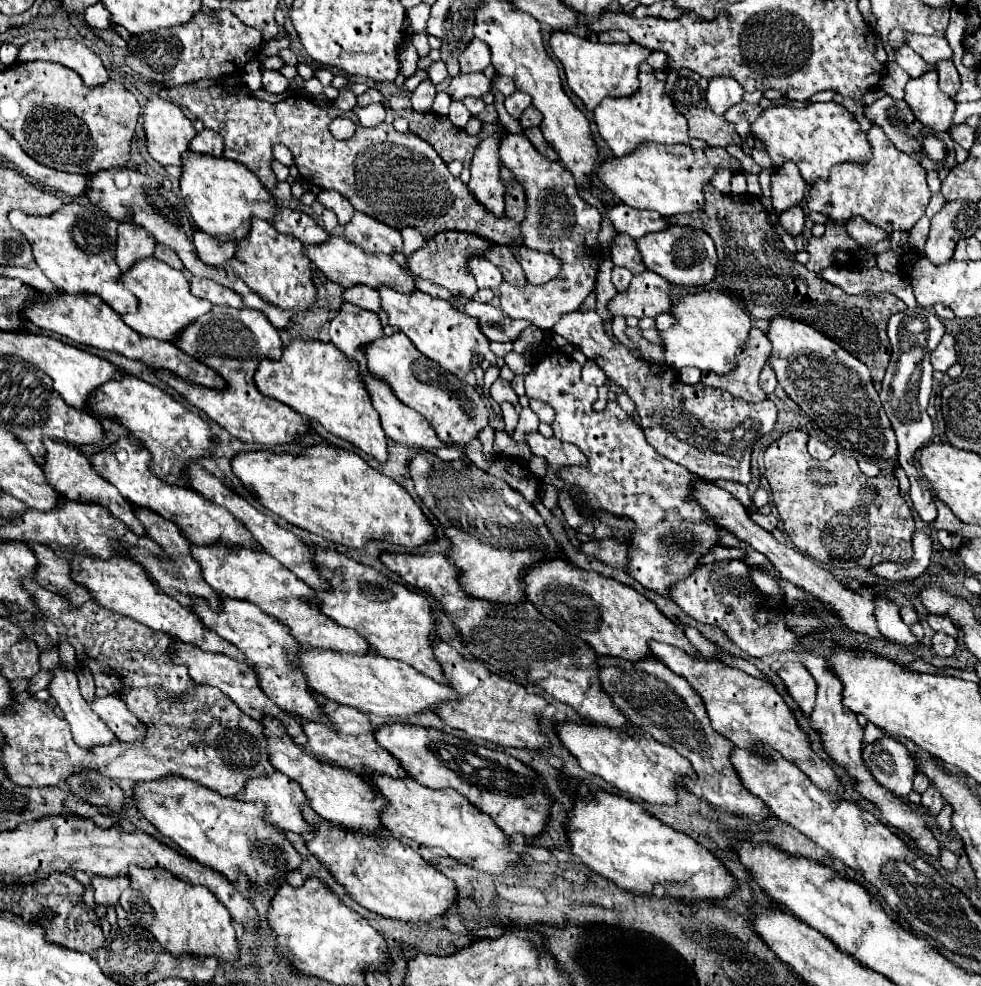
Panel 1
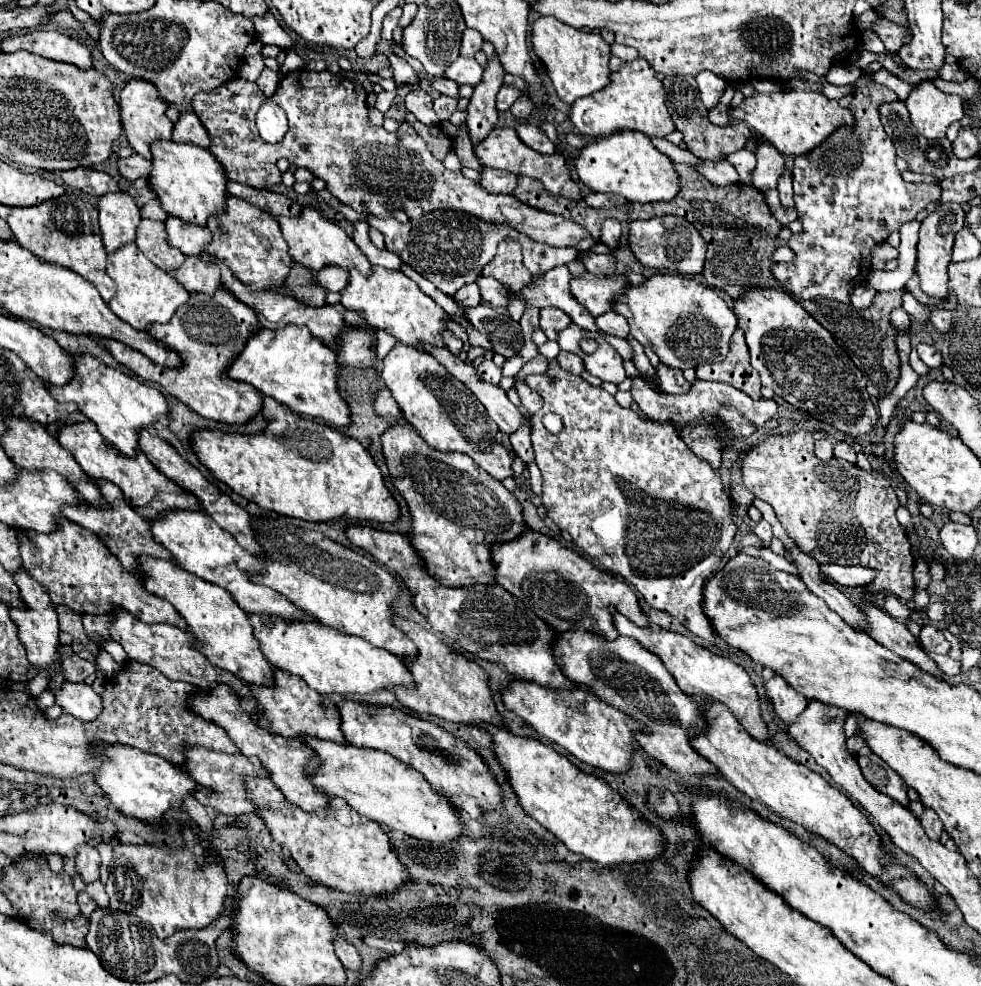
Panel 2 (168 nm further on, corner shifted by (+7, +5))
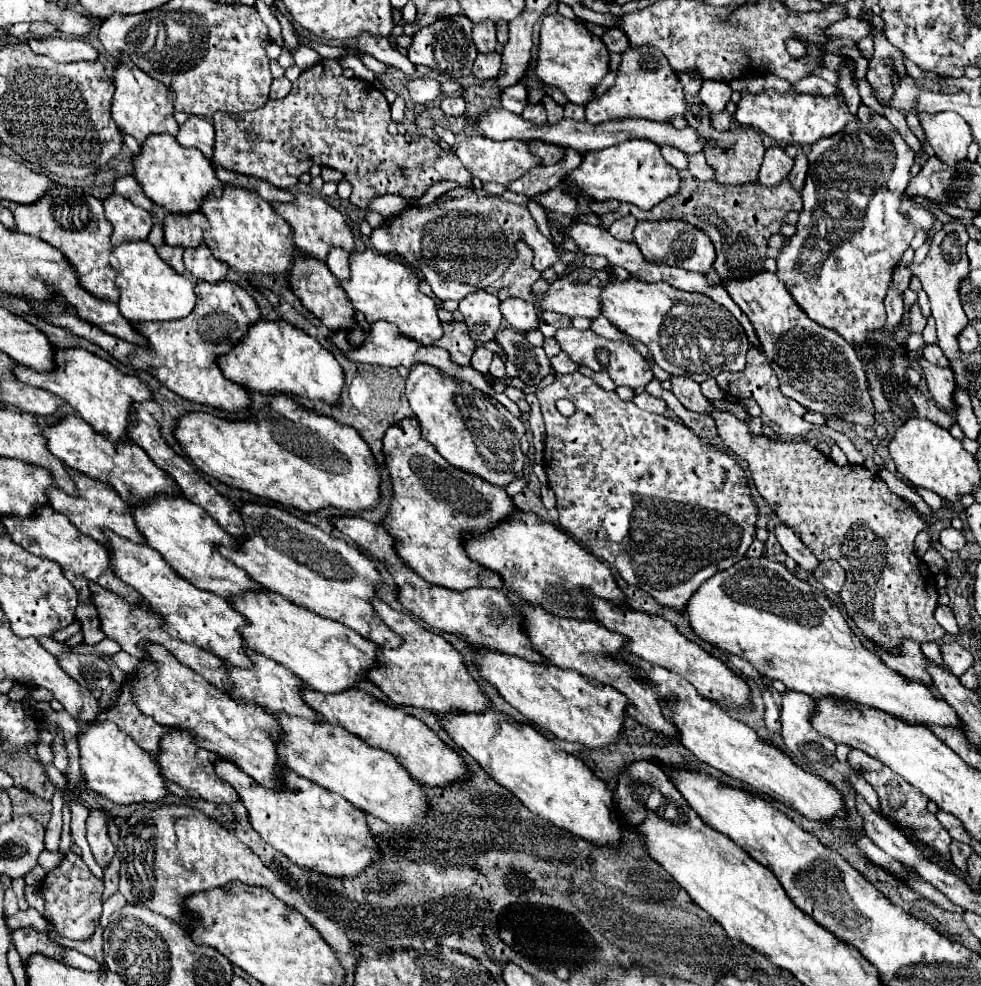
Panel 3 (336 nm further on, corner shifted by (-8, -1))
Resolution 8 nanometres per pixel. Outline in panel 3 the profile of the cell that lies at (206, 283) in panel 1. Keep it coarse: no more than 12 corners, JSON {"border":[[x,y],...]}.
{"border":[[206,244],[184,250],[184,266],[198,280],[220,282],[228,266]]}

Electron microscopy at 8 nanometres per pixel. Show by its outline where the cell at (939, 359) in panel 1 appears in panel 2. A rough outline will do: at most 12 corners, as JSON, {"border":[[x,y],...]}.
{"border":[[917,344],[919,358],[927,368],[937,370],[943,364],[941,352],[931,344]]}

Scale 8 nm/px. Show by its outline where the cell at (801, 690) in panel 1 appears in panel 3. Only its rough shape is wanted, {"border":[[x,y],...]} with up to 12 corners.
{"border":[[782,694],[782,740],[806,772],[836,762],[836,744],[810,726],[814,700]]}

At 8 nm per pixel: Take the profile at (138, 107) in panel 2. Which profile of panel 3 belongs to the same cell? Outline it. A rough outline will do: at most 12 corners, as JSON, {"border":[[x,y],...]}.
{"border":[[122,58],[112,118],[142,144],[176,136],[172,92]]}

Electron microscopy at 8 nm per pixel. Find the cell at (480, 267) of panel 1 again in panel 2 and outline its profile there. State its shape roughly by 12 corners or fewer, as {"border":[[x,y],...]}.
{"border":[[479,276],[475,284],[483,302],[507,308],[507,288],[495,278]]}

